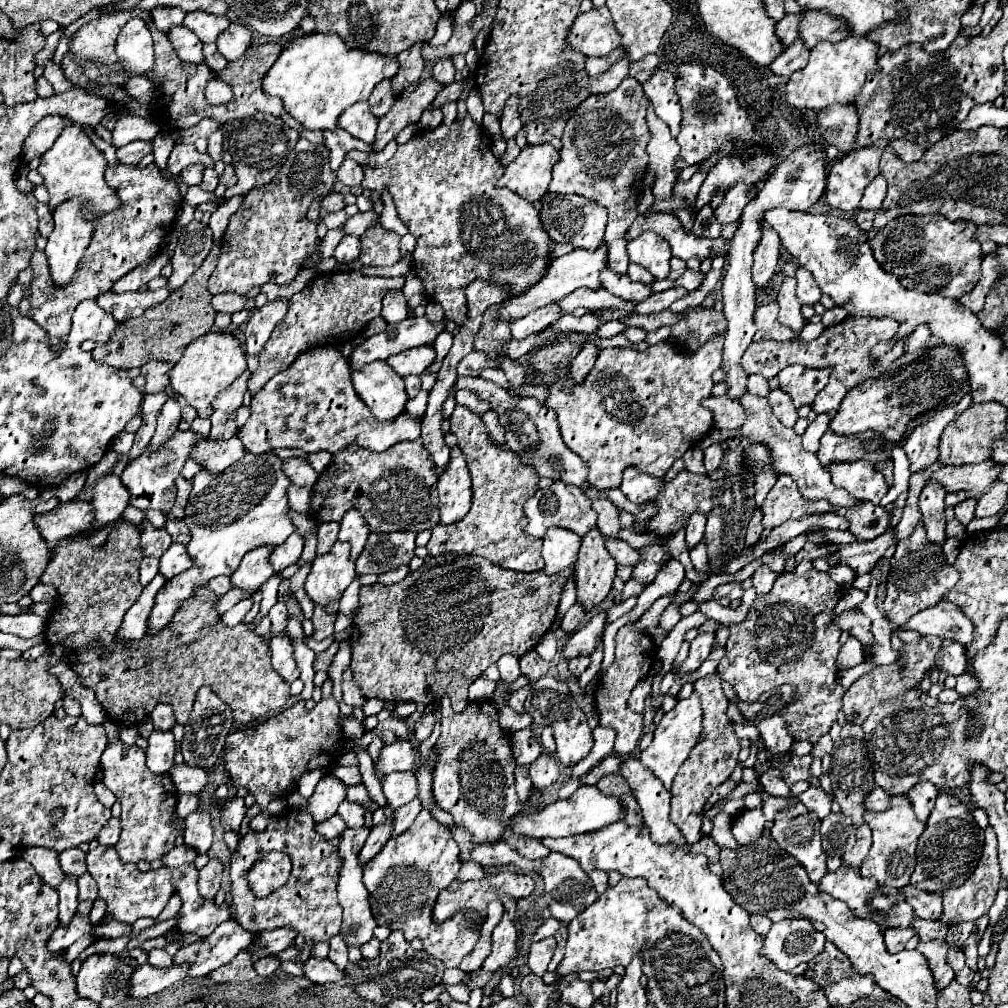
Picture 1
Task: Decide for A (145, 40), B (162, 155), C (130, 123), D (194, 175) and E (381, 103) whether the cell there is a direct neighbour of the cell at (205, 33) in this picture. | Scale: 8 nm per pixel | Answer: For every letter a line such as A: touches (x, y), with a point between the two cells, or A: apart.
A: apart
B: apart
C: apart
D: apart
E: apart

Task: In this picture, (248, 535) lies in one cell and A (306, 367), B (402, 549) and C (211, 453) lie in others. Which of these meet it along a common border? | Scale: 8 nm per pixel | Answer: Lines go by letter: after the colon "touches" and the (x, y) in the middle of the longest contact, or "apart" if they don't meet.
A: touches (264, 452)
B: apart
C: touches (226, 467)

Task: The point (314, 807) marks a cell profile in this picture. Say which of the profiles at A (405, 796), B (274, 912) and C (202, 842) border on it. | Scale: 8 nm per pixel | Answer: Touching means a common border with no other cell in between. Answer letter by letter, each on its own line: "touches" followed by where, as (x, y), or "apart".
A: apart
B: touches (303, 811)
C: apart

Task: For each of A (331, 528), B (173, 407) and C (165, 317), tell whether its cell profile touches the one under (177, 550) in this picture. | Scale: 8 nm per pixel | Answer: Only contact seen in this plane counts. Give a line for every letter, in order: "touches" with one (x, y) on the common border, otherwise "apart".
A: apart
B: apart
C: apart

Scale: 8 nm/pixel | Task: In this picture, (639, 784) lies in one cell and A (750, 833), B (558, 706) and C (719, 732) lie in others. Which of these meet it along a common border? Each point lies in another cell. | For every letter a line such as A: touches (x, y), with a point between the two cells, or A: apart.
A: apart
B: apart
C: touches (673, 821)

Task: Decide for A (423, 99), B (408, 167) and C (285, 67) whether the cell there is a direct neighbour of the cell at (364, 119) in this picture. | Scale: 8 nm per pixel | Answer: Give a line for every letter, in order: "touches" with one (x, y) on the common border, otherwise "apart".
A: touches (375, 132)
B: apart
C: touches (348, 108)

